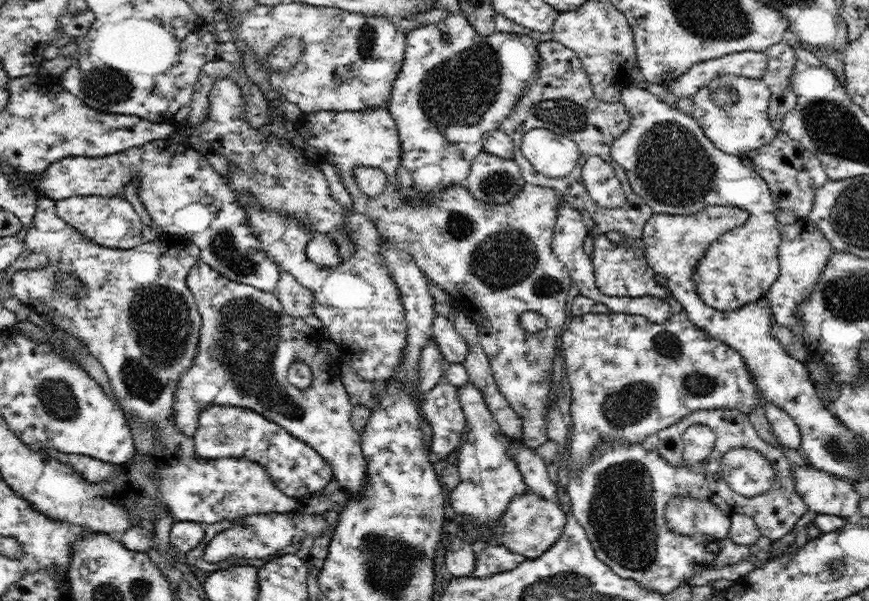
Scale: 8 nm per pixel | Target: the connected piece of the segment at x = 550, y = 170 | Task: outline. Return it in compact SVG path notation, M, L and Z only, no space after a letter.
M545 128L526 132L521 151L536 171L552 179L564 179L579 159L578 145L571 138Z

